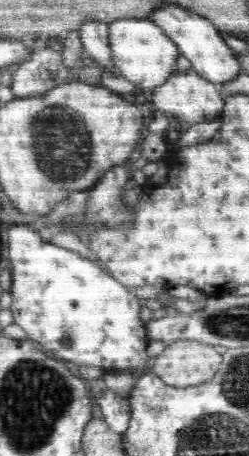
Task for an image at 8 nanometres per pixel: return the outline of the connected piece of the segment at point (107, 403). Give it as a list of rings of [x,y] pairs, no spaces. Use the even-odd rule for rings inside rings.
[[[106,390],[97,396],[97,403],[105,422],[116,433],[124,434],[131,418],[129,398],[112,390]]]

